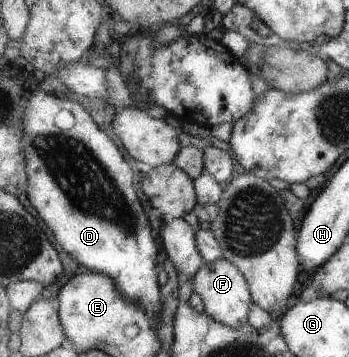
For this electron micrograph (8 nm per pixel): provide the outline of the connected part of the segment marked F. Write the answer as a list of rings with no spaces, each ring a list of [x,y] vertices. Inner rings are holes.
[[[229,259],[209,262],[201,268],[194,278],[194,292],[201,296],[205,304],[205,313],[212,319],[235,328],[248,323],[251,304],[255,303],[254,296],[242,269]]]

